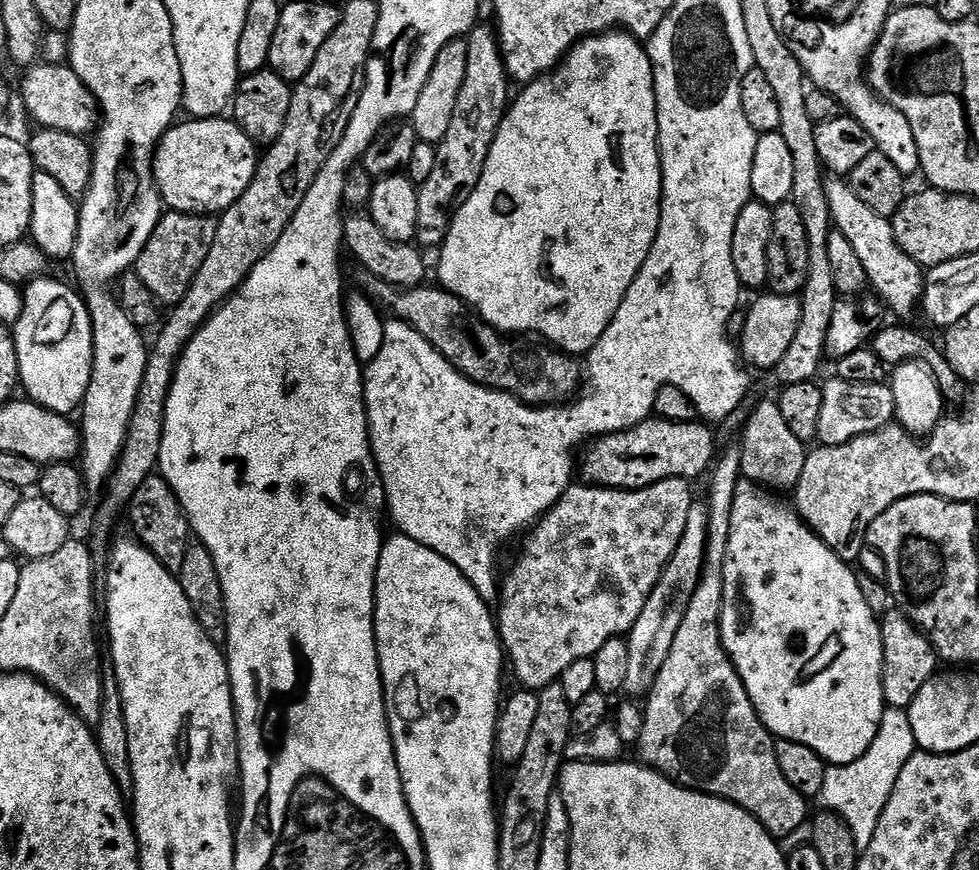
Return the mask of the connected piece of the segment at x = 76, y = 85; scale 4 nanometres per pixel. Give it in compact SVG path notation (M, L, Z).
M37 63L35 66L27 69L28 77L24 80L24 104L28 107L28 112L37 120L40 128L53 128L69 132L75 136L87 137L88 131L92 127L95 129L98 124L98 105L96 99L92 96L92 91L78 78L78 74L71 66L62 64Z

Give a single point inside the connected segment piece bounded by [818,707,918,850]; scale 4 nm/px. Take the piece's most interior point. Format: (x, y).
(858, 791)

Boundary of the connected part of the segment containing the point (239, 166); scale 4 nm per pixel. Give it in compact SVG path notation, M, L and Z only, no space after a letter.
M232 118L185 121L185 124L173 124L156 146L154 171L160 199L173 212L189 212L195 216L222 214L254 182L262 159L258 145Z

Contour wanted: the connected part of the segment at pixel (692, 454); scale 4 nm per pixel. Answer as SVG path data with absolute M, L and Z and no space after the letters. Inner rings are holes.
M659 418L643 420L637 428L625 432L615 432L609 436L601 436L591 445L588 453L583 453L578 464L579 475L584 475L589 485L597 488L619 488L631 490L633 488L648 488L663 480L687 480L695 482L700 475L707 473L713 467L718 456L716 436L704 422L669 421Z

